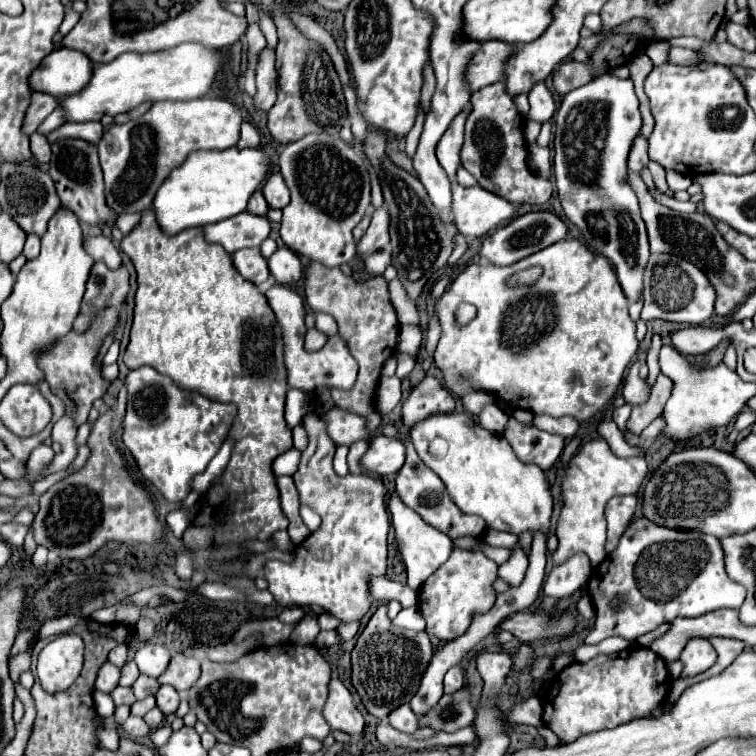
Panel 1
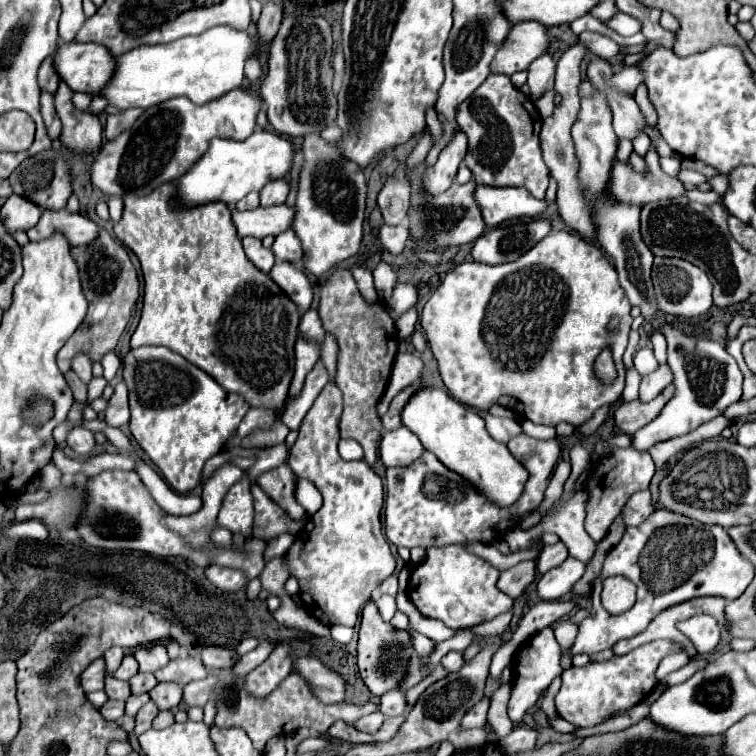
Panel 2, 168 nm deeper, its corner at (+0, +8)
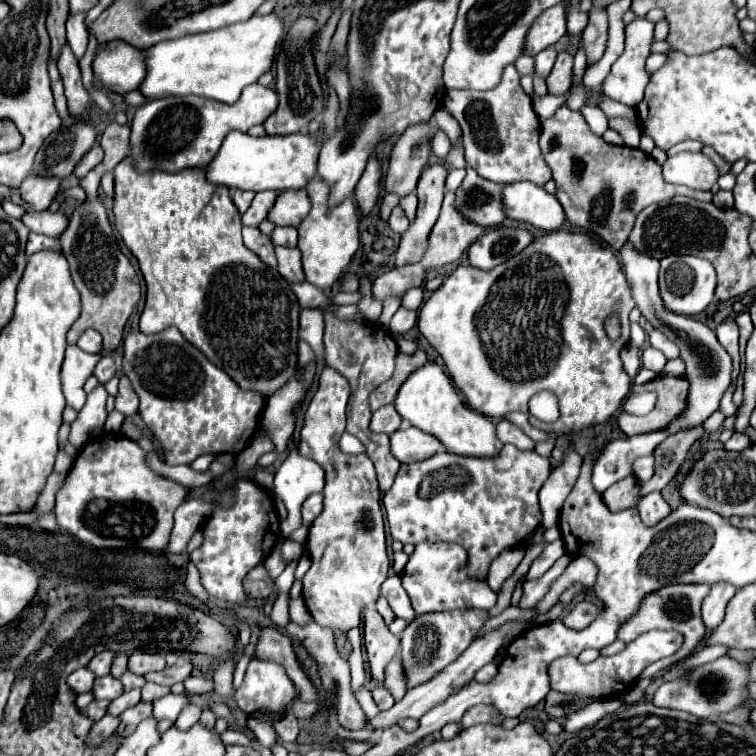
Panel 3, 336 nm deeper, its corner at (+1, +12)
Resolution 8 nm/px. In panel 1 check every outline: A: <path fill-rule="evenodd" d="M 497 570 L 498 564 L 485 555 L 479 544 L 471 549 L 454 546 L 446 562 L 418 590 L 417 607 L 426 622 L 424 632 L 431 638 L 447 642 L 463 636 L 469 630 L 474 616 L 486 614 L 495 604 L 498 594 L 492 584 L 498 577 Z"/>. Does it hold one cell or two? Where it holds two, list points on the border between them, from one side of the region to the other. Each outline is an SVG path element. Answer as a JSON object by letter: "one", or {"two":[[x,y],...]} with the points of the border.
{"A":"one"}

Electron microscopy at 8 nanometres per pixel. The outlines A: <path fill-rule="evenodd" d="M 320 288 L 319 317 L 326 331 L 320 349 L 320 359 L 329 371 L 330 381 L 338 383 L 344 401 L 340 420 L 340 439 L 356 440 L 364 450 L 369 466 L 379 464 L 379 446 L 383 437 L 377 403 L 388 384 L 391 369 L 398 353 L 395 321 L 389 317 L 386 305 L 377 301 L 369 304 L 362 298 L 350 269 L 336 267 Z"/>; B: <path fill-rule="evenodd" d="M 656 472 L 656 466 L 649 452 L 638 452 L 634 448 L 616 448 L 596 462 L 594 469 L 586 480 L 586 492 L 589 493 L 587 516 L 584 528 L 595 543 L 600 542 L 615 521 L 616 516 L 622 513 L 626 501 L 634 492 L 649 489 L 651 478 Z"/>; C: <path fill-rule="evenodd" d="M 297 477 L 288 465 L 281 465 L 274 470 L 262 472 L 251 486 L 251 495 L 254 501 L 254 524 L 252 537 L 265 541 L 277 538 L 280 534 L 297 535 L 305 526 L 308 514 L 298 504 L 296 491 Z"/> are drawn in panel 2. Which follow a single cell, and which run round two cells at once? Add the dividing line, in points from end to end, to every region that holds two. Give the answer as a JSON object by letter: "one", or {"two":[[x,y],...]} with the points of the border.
{"A":{"two":[[326,333],[333,336],[337,347],[334,380]]},"B":"one","C":{"two":[[254,483],[293,519],[301,519],[307,514]]}}

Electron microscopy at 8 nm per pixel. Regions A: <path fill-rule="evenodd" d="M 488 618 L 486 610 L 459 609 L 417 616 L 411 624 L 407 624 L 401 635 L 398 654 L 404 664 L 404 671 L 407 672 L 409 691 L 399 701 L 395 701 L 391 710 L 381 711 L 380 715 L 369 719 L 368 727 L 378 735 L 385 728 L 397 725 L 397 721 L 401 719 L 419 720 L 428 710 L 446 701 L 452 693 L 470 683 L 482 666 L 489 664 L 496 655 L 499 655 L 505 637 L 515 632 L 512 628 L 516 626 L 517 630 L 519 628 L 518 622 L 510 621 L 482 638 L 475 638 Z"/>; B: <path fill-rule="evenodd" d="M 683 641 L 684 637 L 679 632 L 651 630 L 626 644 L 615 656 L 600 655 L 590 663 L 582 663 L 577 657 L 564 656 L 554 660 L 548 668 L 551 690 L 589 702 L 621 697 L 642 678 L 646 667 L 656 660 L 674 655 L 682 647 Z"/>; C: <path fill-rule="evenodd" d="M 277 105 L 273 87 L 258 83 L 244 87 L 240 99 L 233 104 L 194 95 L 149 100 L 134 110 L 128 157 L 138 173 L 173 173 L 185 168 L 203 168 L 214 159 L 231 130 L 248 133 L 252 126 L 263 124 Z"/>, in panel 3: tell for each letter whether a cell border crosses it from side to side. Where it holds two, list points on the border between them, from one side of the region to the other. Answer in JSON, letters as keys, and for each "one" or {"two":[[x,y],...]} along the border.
{"A":{"two":[[475,638],[453,661],[425,682],[409,689]]},"B":"one","C":"one"}

